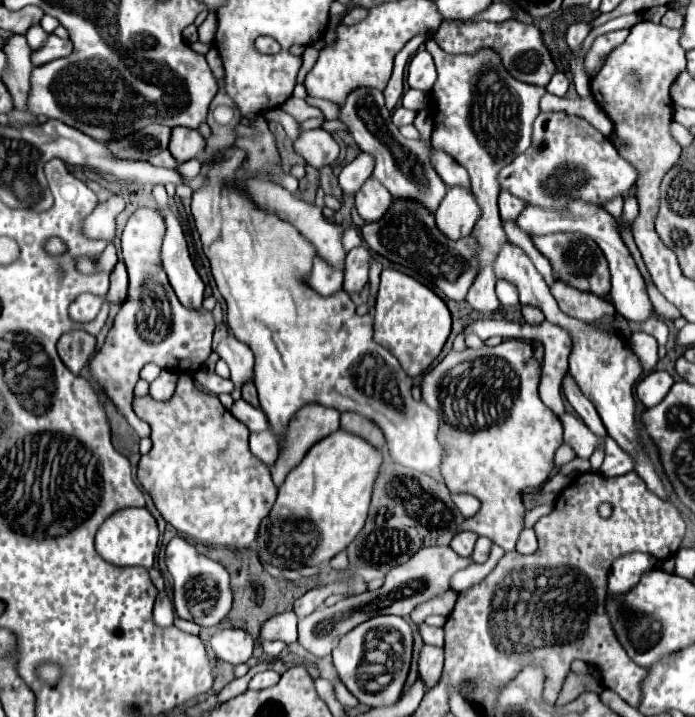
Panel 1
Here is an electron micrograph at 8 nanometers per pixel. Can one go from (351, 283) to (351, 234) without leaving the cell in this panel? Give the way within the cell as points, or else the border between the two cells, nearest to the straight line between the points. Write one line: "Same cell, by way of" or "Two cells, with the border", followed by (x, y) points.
Two cells, with the border (347, 252), (351, 251), (352, 249), (355, 249), (356, 247), (359, 247), (360, 245), (363, 245), (364, 243)

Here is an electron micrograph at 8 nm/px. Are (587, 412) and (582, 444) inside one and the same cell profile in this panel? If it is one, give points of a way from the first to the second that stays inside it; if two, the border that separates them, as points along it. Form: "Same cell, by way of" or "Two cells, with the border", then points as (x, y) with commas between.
Two cells, with the border (577, 416), (590, 429), (591, 434), (600, 440)

